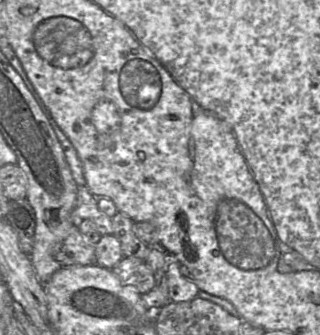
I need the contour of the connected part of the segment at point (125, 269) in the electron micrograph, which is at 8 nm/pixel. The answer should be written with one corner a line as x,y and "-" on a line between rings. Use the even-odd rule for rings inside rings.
123,257
112,271
123,284
134,288
140,294
151,291
155,286
154,273
138,258

